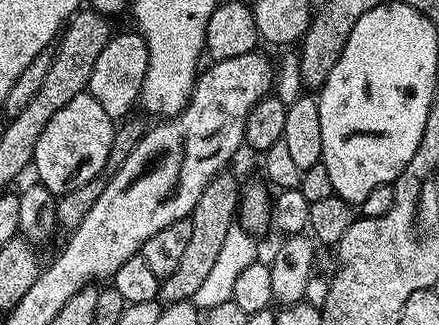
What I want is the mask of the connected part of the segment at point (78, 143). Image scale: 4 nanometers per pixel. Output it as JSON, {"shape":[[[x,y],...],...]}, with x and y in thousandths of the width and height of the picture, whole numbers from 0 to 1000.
{"shape":[[[196,280],[169,292],[169,305],[105,378],[96,415],[87,415],[73,480],[73,508],[91,554],[84,560],[121,600],[144,600],[205,563],[205,551],[239,529],[262,412],[260,366],[232,342],[223,305]]]}

